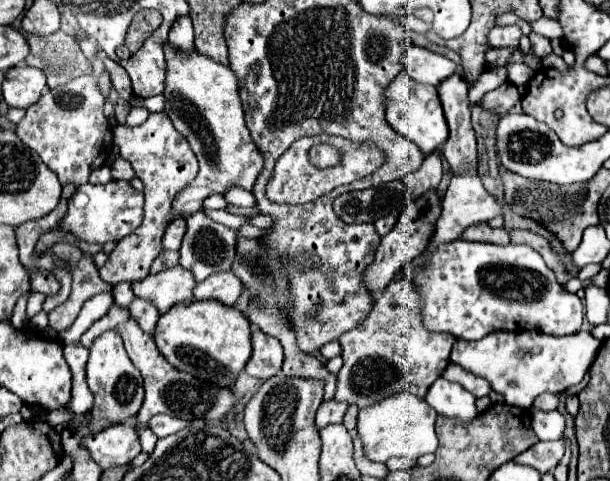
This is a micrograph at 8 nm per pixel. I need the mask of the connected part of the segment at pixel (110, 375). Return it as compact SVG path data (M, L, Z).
M106 332L94 340L90 346L90 358L86 364L86 380L94 394L94 406L86 412L86 434L96 434L100 430L106 430L108 426L122 424L130 418L134 418L144 402L144 388L142 388L142 376L132 366L122 338L114 332Z

